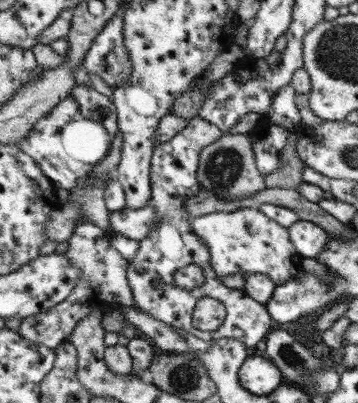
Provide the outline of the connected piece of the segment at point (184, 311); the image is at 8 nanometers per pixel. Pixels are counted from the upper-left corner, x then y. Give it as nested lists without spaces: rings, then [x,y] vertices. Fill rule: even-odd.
[[[199,116],[189,120],[188,125],[183,131],[179,132],[177,136],[174,136],[169,142],[157,146],[152,158],[152,174],[151,174],[151,184],[152,184],[152,200],[151,205],[156,209],[157,213],[160,213],[160,220],[157,223],[156,228],[153,229],[151,235],[147,239],[143,240],[139,244],[139,253],[135,256],[133,261],[129,262],[128,266],[128,280],[133,292],[133,297],[135,297],[135,302],[137,308],[148,312],[153,315],[157,320],[166,322],[171,327],[179,326],[179,328],[184,328],[187,332],[206,340],[207,342],[213,343],[221,338],[236,338],[241,342],[245,342],[247,347],[252,347],[261,342],[263,338],[266,338],[269,334],[269,328],[273,324],[274,320],[251,320],[253,316],[241,316],[247,324],[247,328],[241,328],[237,326],[231,326],[231,320],[229,315],[226,316],[224,323],[216,330],[211,332],[205,332],[195,328],[194,320],[192,314],[197,306],[198,300],[205,297],[216,298],[221,302],[225,303],[228,314],[231,314],[231,300],[229,300],[229,288],[225,286],[225,282],[221,281],[221,278],[217,275],[217,270],[213,268],[213,254],[209,253],[209,245],[205,245],[205,241],[201,239],[200,234],[197,230],[193,229],[193,218],[187,209],[186,202],[192,199],[199,191],[203,190],[200,185],[199,179],[199,168],[201,162],[201,153],[204,148],[207,148],[210,144],[216,143],[225,132],[221,130],[216,124],[205,120]],[[197,263],[205,272],[206,283],[197,288],[194,292],[189,292],[189,290],[181,290],[175,286],[175,272],[181,270],[183,267],[189,266],[191,264]]]

